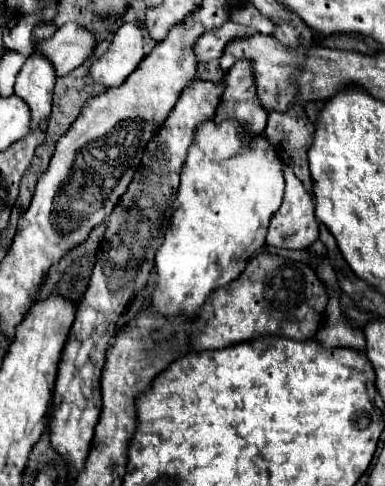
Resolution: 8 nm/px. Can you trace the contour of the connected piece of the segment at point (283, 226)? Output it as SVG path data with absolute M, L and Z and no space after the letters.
M284 164L284 178L286 178L286 190L284 190L284 202L280 210L272 216L266 244L276 248L292 248L292 250L304 250L310 248L318 240L318 220L314 218L314 196L302 186L302 182L294 176L292 168Z

